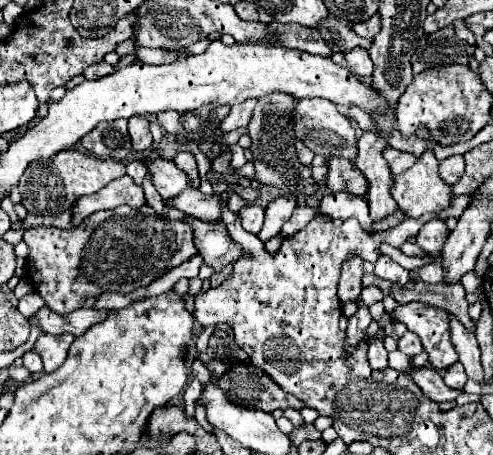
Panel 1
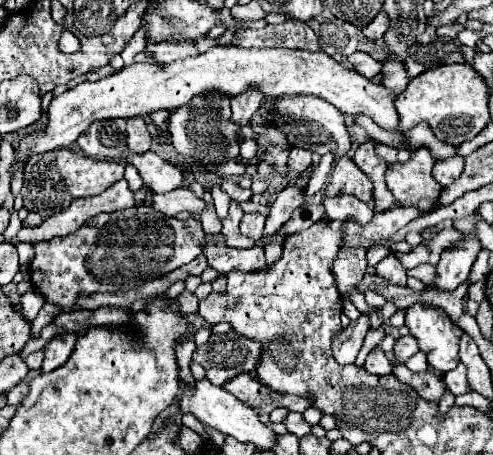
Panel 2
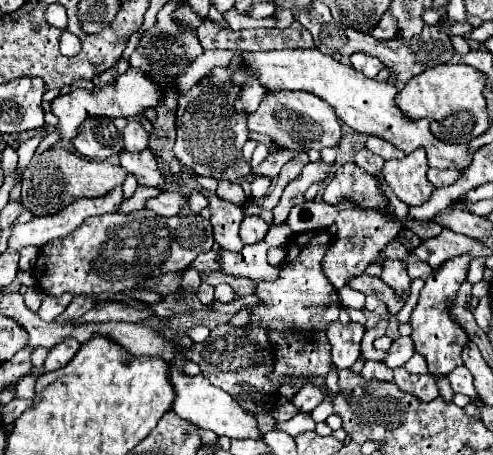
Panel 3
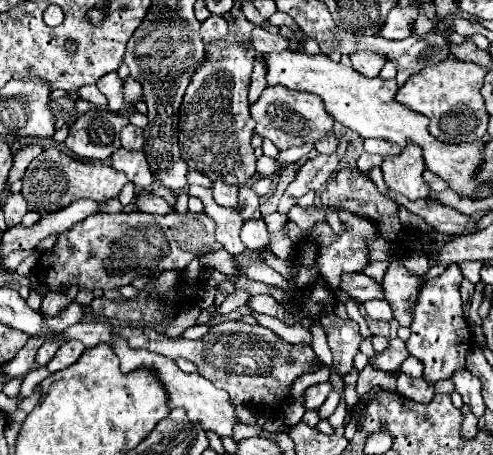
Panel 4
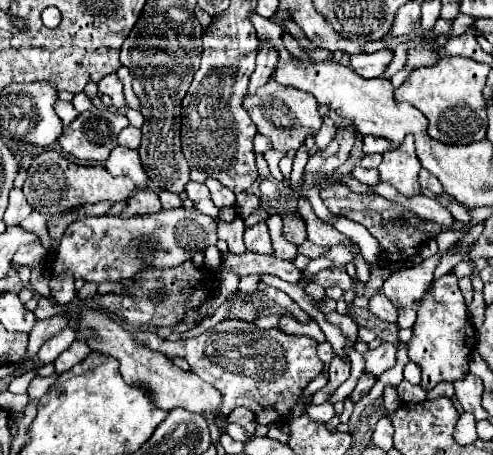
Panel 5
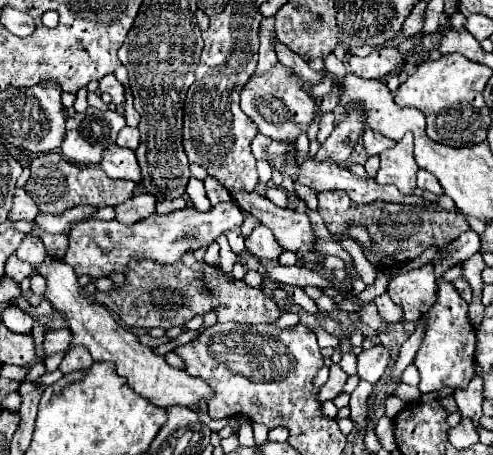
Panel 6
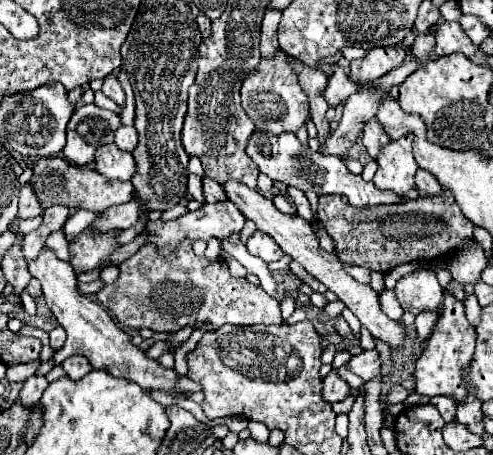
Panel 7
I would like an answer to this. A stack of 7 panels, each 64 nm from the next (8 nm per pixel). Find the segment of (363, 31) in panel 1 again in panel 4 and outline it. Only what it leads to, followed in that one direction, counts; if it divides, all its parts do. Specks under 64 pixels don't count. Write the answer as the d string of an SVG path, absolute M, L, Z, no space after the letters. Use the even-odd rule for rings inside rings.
M416 4L412 6L406 6L406 8L394 8L390 14L388 14L388 20L384 24L384 28L380 30L380 36L388 38L388 40L402 40L402 38L408 38L410 36L410 24L416 22L420 10Z

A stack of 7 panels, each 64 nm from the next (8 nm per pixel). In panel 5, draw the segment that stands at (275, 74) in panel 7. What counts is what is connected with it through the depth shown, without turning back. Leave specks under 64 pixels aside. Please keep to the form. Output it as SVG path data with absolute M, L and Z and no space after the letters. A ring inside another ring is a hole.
M270 76L270 80L262 88L256 90L256 94L244 96L244 110L256 124L258 132L268 136L276 150L284 150L284 152L296 150L306 140L306 136L310 136L310 134L314 136L322 124L322 116L318 114L316 98L308 92L300 92L296 88L278 84L274 80L274 76Z

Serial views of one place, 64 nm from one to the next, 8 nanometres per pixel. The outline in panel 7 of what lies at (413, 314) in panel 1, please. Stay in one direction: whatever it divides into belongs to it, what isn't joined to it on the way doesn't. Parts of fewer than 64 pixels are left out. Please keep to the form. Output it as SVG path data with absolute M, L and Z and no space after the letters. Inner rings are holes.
M446 292L444 304L442 304L442 314L432 330L432 336L426 342L422 356L416 362L414 390L422 396L428 396L428 398L442 394L442 396L452 398L456 404L462 404L466 400L462 370L464 370L464 366L470 364L472 354L474 354L474 346L476 346L476 330L474 330L474 326L468 324L466 316L464 316L464 304Z

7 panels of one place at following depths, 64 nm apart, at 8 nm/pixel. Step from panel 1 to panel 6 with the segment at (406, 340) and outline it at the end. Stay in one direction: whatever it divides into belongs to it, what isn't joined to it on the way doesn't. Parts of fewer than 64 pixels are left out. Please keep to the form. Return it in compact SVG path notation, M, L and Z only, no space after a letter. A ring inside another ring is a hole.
M374 346L370 350L364 350L358 356L358 376L370 384L376 384L380 376L384 374L386 366L390 364L390 354L388 348L384 346Z

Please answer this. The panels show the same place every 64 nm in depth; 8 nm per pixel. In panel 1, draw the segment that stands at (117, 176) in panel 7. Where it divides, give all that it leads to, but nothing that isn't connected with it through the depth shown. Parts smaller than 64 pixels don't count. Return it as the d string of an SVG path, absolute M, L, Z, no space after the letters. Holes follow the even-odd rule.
M144 156L142 162L148 168L148 174L152 178L152 184L156 186L156 190L160 192L160 196L164 200L180 194L184 188L188 188L188 176L176 168L176 164L172 160L164 160L164 158L148 158Z

